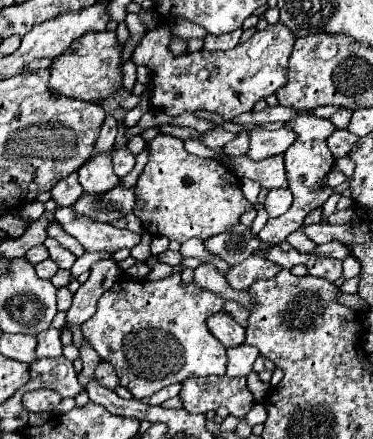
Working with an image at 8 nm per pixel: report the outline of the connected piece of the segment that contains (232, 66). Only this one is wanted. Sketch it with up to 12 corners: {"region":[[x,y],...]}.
{"region":[[282,23],[230,51],[168,49],[166,25],[136,47],[166,115],[252,111],[288,81]]}

